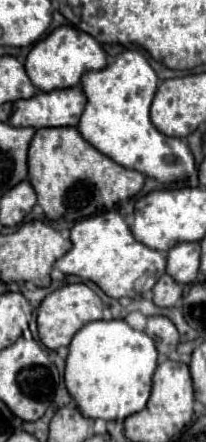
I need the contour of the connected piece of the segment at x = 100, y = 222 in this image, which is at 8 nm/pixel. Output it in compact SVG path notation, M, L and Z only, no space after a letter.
M104 212L80 220L70 232L72 248L56 260L56 268L82 280L92 280L110 298L136 298L150 292L166 270L166 254L138 242L118 212Z

